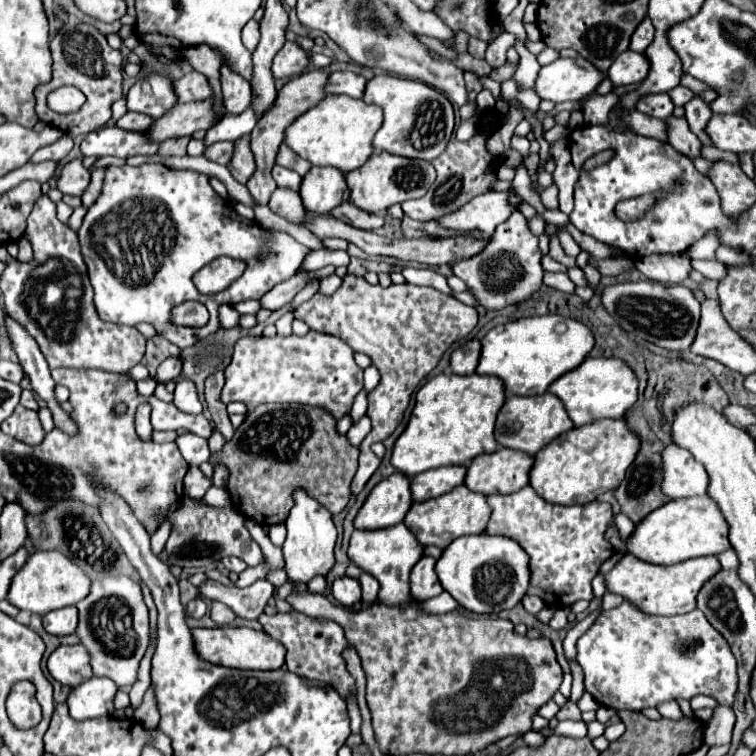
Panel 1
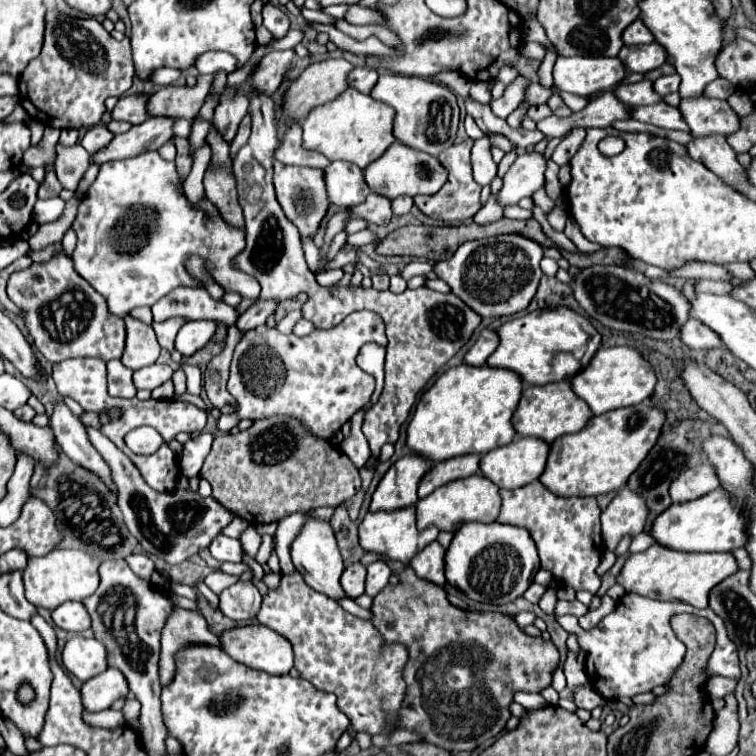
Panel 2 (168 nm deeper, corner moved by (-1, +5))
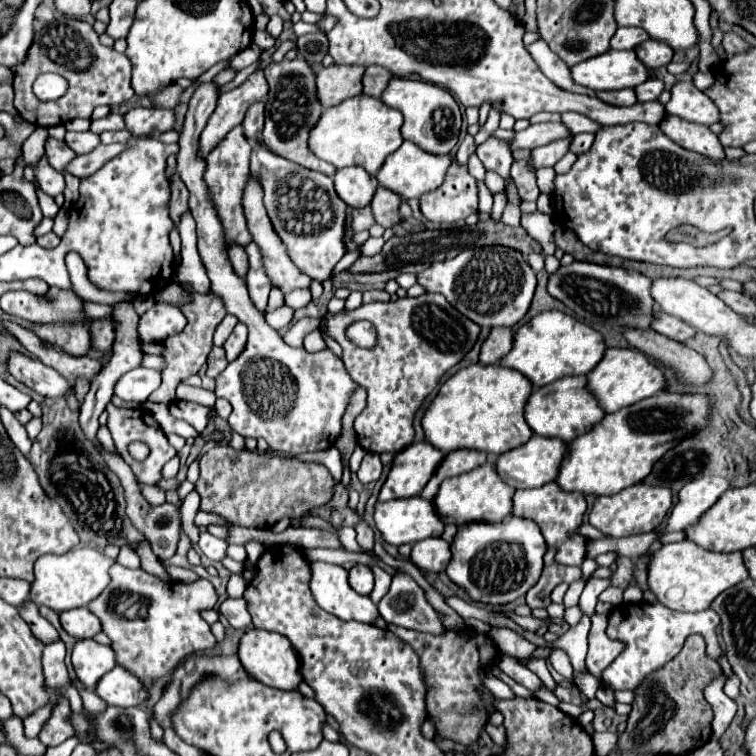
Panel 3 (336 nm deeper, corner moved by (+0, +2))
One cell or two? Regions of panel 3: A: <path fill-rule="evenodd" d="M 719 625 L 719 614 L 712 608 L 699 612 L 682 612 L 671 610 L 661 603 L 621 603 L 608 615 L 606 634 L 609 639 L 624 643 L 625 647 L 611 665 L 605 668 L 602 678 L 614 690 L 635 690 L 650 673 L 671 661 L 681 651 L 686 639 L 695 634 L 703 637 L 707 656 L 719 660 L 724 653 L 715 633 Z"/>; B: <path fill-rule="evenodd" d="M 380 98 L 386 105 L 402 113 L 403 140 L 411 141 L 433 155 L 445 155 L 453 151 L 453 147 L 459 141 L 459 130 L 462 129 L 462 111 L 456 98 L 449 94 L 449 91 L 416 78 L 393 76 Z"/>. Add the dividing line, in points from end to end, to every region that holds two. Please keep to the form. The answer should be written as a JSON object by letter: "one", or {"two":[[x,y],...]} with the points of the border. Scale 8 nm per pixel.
{"A":"one","B":"one"}

